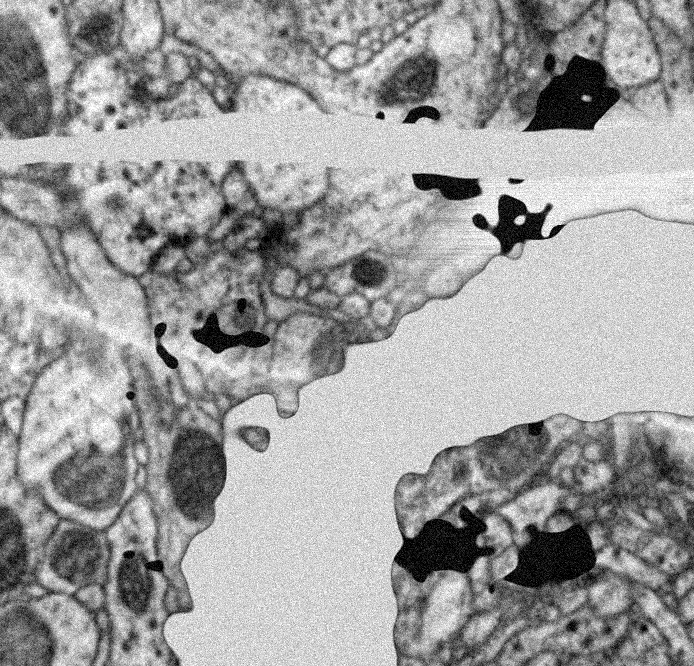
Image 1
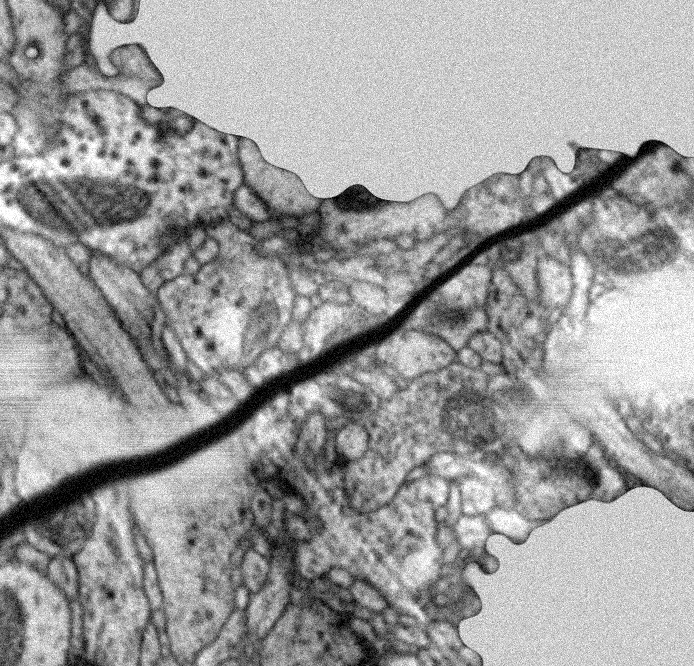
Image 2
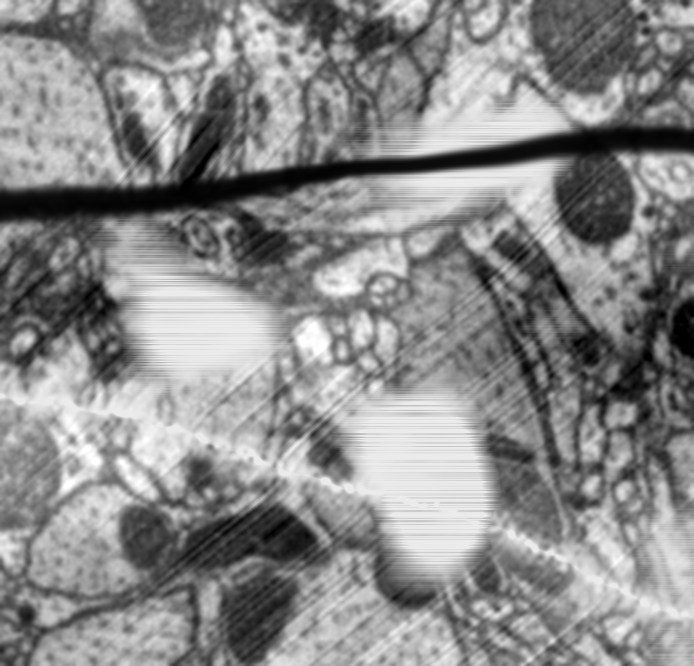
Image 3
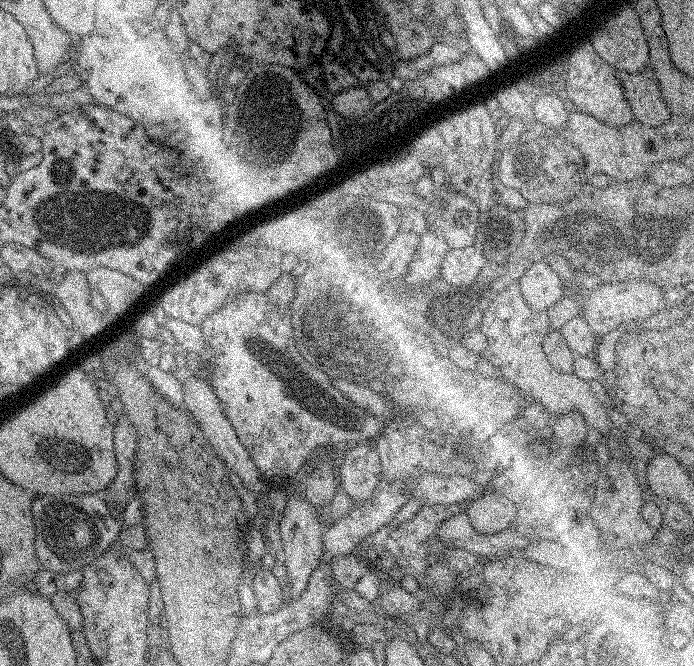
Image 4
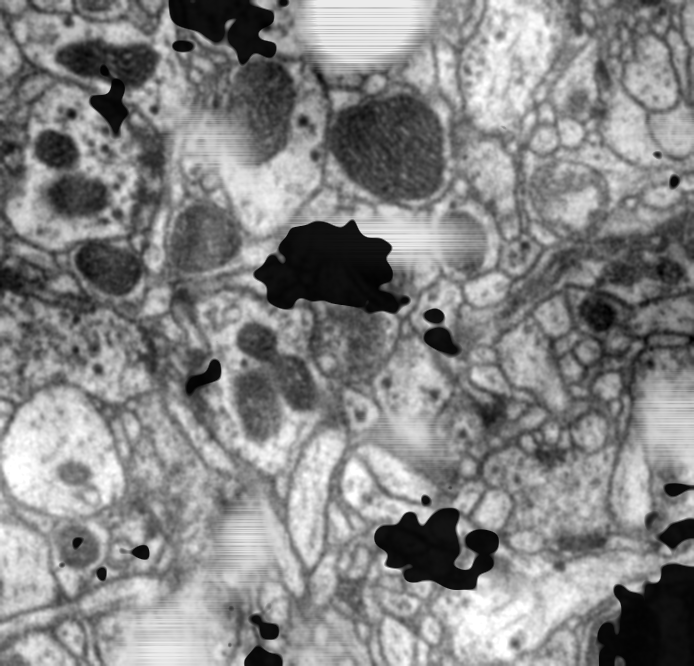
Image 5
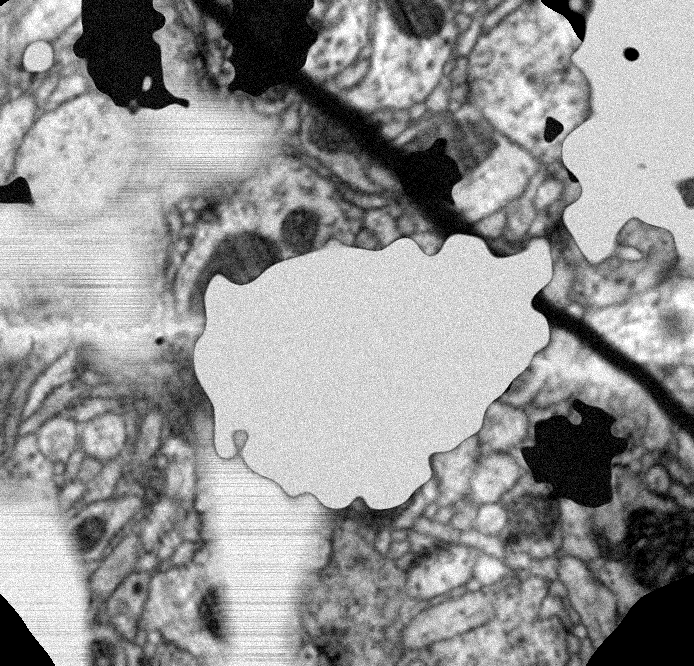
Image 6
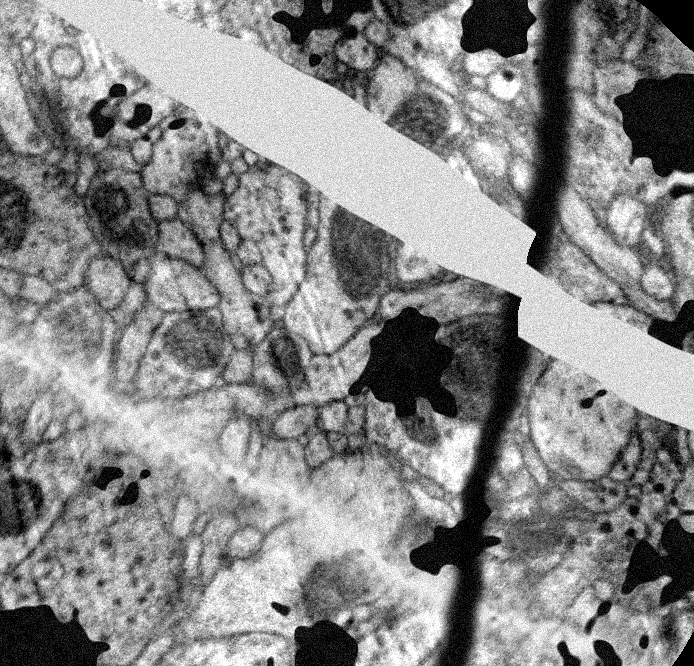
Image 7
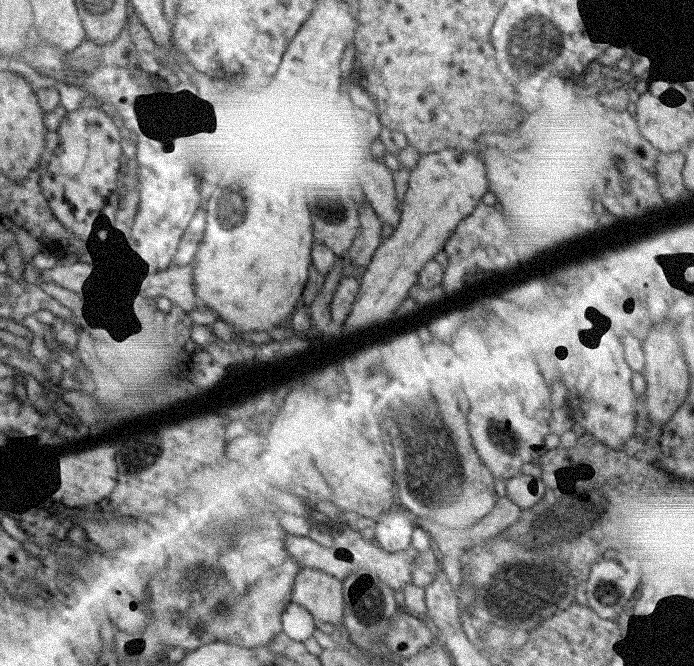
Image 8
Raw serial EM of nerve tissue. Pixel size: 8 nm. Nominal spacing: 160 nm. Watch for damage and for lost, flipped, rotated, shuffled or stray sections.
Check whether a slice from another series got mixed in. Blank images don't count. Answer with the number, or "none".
3

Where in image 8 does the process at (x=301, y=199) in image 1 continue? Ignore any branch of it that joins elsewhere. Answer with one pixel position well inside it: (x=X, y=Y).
(x=259, y=233)

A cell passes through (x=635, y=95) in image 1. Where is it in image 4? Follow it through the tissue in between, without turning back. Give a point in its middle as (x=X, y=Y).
(x=645, y=97)

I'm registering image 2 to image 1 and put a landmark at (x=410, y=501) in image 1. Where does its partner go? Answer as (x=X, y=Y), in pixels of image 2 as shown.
(x=387, y=457)

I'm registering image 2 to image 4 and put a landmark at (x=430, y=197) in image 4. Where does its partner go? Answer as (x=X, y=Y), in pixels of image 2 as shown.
(x=459, y=241)

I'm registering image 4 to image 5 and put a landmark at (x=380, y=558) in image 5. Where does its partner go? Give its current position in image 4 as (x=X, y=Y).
(x=380, y=559)

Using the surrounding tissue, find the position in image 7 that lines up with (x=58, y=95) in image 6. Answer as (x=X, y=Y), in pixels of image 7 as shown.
(x=636, y=478)

